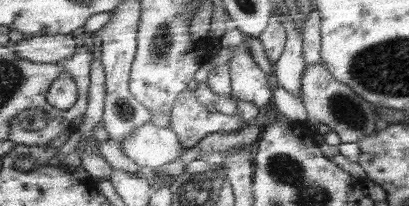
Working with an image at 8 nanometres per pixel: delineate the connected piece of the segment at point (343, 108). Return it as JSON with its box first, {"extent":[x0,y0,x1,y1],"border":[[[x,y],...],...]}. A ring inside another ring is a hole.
{"extent":[301,63,380,144],"border":[[[323,63],[307,64],[301,87],[301,98],[307,111],[305,124],[312,132],[316,132],[319,125],[324,125],[337,133],[342,143],[357,144],[366,139],[366,136],[379,132],[376,128],[376,120],[380,118],[380,113],[376,111],[378,106],[368,102],[350,86],[336,79]]]}

